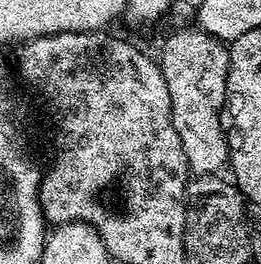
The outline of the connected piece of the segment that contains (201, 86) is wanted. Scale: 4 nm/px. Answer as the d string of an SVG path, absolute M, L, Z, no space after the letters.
M192 28L174 33L160 55L164 82L168 82L168 98L172 102L172 122L184 146L186 165L191 173L208 176L221 173L230 159L226 141L224 109L230 69L230 50L223 41L209 36L201 29Z

